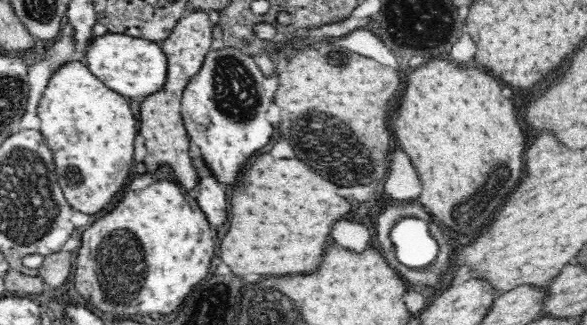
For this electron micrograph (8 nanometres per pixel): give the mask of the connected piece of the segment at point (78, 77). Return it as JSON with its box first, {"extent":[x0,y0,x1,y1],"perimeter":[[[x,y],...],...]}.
{"extent":[38,60,139,218],"perimeter":[[[81,60],[58,68],[42,95],[38,104],[39,131],[52,151],[58,183],[70,207],[94,218],[108,210],[114,196],[130,181],[130,170],[134,166],[134,136],[139,132],[139,121],[132,113],[130,100],[107,88]]]}

